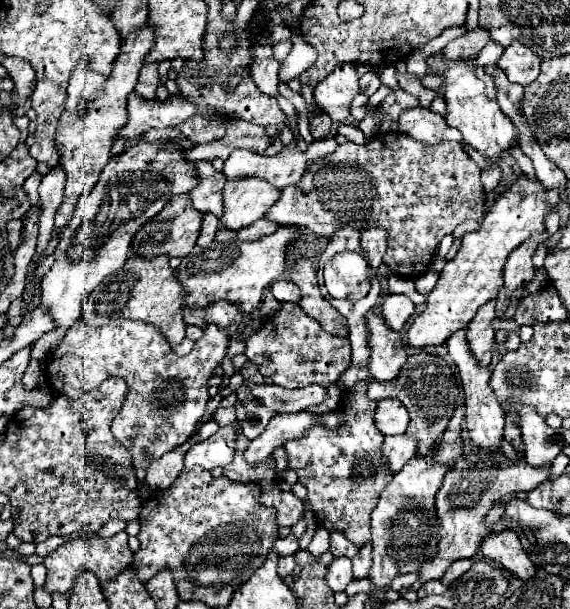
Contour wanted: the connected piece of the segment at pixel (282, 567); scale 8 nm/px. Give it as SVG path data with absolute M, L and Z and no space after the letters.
M287 555L279 559L279 575L285 579L287 575L291 575L295 569L295 555Z

